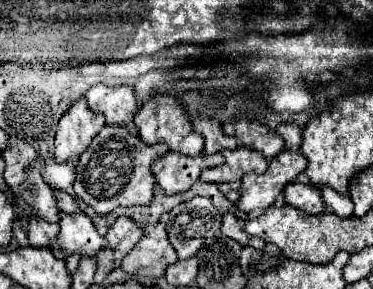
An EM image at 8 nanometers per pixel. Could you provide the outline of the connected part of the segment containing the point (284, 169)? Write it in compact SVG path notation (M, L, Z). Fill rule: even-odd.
M287 121L287 123L281 123L277 125L277 133L283 137L285 141L285 149L273 157L273 161L269 161L269 167L263 175L259 173L247 173L241 181L243 185L243 193L237 201L237 209L239 211L255 211L255 209L267 209L275 203L275 199L281 195L281 191L285 189L285 185L293 183L303 171L305 171L305 165L307 165L307 159L299 153L299 147L301 147L301 127L293 121Z

